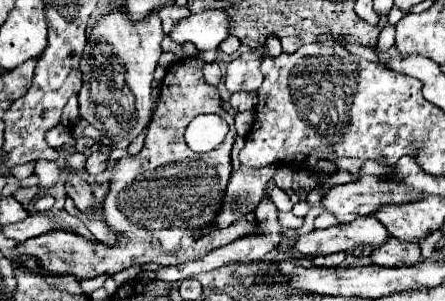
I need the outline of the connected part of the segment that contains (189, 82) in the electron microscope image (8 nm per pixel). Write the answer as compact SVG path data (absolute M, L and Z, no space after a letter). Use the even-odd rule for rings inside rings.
M187 57L167 69L161 83L159 105L149 123L141 153L123 155L111 169L109 191L103 201L103 221L117 235L115 245L109 247L71 231L49 231L19 243L17 253L33 255L47 273L71 273L77 279L87 279L103 273L113 275L135 263L187 263L201 259L217 247L233 243L233 239L241 239L241 235L251 235L257 231L255 213L249 213L241 215L237 223L225 229L213 227L215 231L205 231L205 235L197 239L197 231L213 223L213 215L221 211L221 199L225 197L231 177L231 147L235 143L233 117L221 109L217 87L203 79L203 65L205 61L201 57ZM199 113L217 113L229 123L225 141L205 155L193 153L183 139L185 127Z

